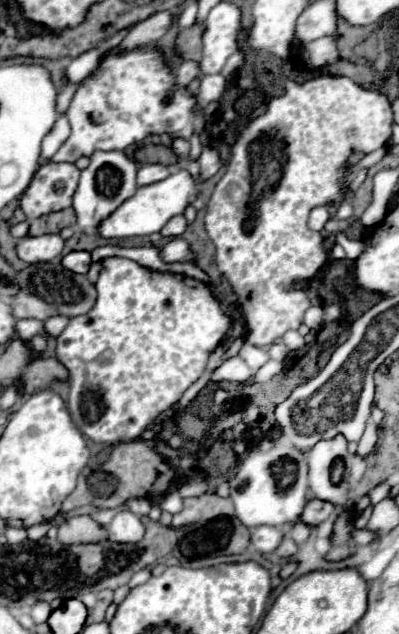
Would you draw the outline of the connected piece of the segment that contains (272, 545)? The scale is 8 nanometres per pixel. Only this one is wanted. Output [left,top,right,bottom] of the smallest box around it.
[251,525,283,553]

